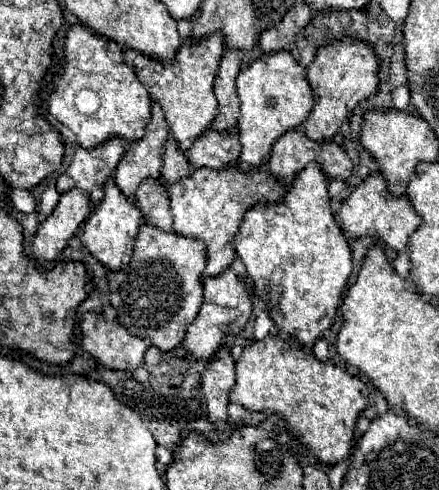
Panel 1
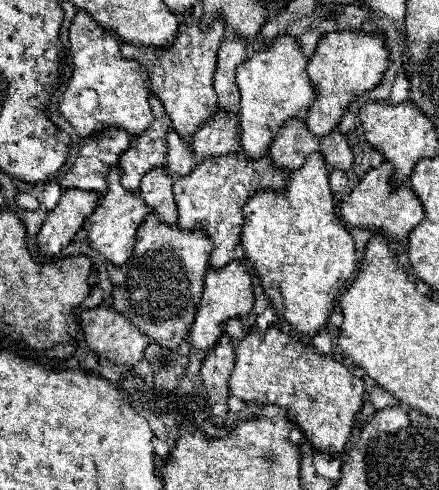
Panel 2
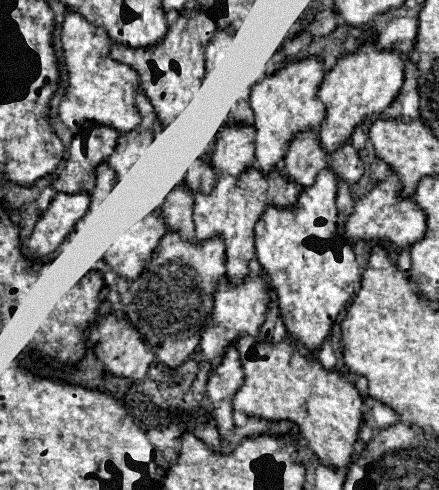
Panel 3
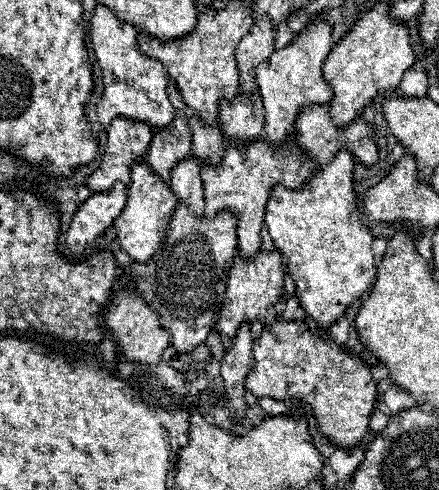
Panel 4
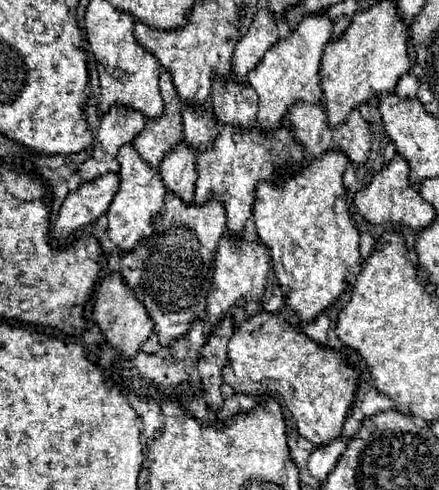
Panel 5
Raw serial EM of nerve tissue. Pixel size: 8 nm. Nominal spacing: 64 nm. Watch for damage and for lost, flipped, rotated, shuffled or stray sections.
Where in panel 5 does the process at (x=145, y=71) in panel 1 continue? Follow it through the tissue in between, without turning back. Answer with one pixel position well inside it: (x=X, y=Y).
(x=206, y=44)

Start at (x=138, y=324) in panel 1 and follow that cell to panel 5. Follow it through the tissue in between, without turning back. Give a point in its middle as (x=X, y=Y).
(x=171, y=271)

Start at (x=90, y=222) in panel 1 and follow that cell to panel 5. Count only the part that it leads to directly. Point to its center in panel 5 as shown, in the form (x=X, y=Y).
(x=132, y=216)

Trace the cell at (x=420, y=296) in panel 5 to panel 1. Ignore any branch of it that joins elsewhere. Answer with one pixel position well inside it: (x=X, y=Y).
(x=401, y=342)

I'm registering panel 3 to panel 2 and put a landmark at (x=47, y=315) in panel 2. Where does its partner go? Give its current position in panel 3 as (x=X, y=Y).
(x=54, y=337)

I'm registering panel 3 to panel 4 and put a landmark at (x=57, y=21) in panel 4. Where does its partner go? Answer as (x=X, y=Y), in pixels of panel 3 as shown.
(x=27, y=20)

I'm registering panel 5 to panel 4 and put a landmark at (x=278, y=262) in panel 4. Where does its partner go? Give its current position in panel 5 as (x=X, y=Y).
(x=261, y=265)

